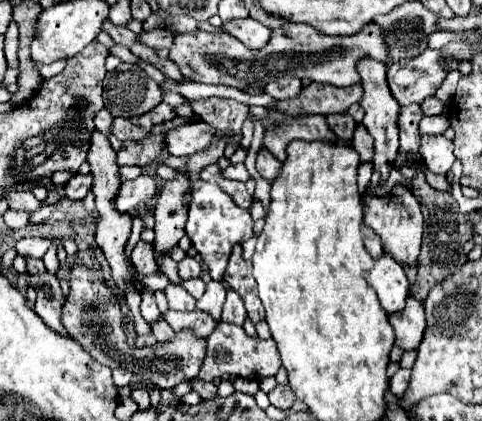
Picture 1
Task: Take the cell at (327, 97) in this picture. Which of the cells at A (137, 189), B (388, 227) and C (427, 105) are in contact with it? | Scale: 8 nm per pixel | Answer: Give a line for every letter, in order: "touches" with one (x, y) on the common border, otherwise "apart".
A: apart
B: apart
C: apart

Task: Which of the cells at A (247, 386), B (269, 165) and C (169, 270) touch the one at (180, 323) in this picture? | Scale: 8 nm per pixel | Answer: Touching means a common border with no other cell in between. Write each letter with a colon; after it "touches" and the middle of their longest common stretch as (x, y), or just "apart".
A: apart
B: apart
C: apart

